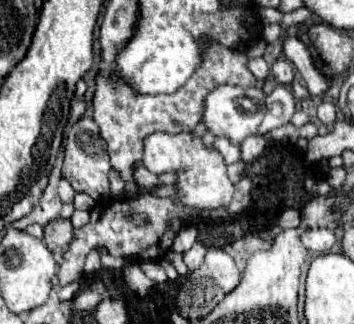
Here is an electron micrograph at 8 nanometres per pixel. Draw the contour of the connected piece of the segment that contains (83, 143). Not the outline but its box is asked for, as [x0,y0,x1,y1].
[62,117,112,201]

